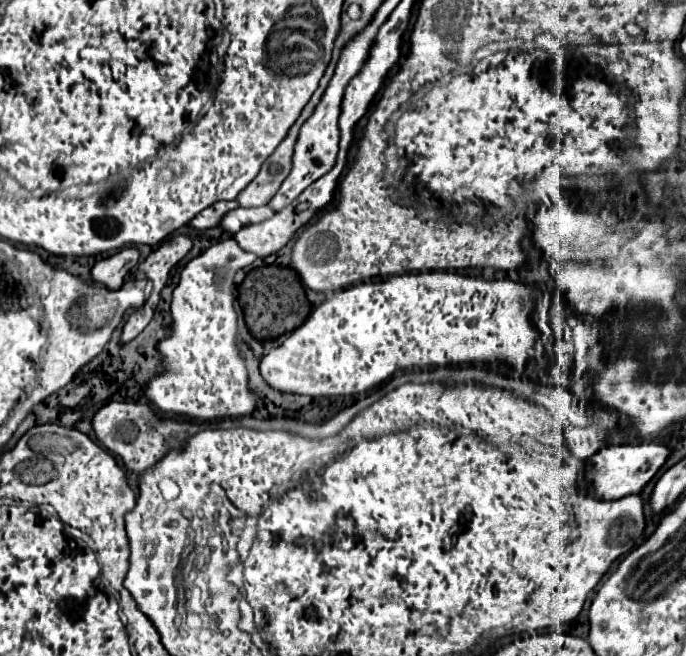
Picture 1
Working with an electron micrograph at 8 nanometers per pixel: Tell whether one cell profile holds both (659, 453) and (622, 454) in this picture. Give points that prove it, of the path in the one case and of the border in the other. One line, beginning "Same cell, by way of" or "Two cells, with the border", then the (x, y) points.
Same cell, by way of (641, 453)

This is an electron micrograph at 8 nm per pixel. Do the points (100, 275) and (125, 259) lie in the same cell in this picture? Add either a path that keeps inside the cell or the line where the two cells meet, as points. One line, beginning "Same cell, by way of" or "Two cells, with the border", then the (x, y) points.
Same cell, by way of (112, 267)

